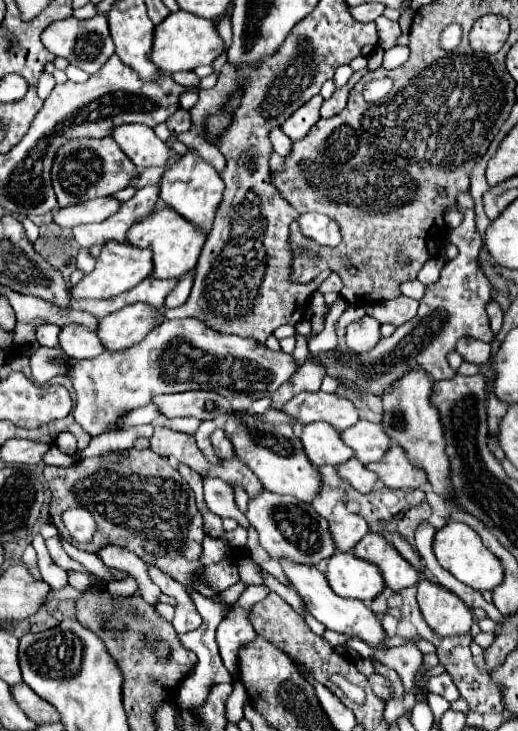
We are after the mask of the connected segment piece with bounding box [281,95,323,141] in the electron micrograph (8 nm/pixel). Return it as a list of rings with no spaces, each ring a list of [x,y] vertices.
[[[315,95],[311,101],[307,101],[307,105],[301,105],[283,125],[281,125],[281,131],[291,139],[291,141],[297,141],[297,139],[303,139],[309,129],[319,121],[319,107],[323,103],[323,97],[321,95]]]

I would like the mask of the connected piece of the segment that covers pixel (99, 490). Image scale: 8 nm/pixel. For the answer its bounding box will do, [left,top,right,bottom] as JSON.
[45,449,205,583]

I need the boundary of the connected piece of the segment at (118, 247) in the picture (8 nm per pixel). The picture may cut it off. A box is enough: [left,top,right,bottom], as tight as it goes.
[71,243,153,301]

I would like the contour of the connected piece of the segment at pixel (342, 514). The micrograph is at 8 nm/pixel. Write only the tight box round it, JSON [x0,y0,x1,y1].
[331,503,369,551]

